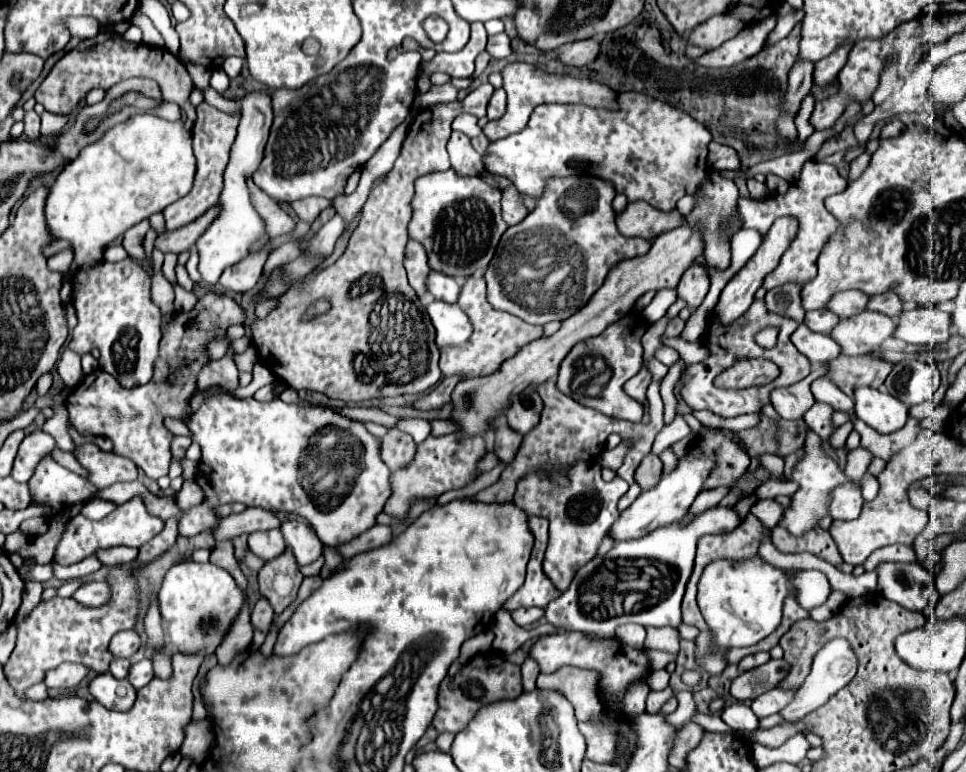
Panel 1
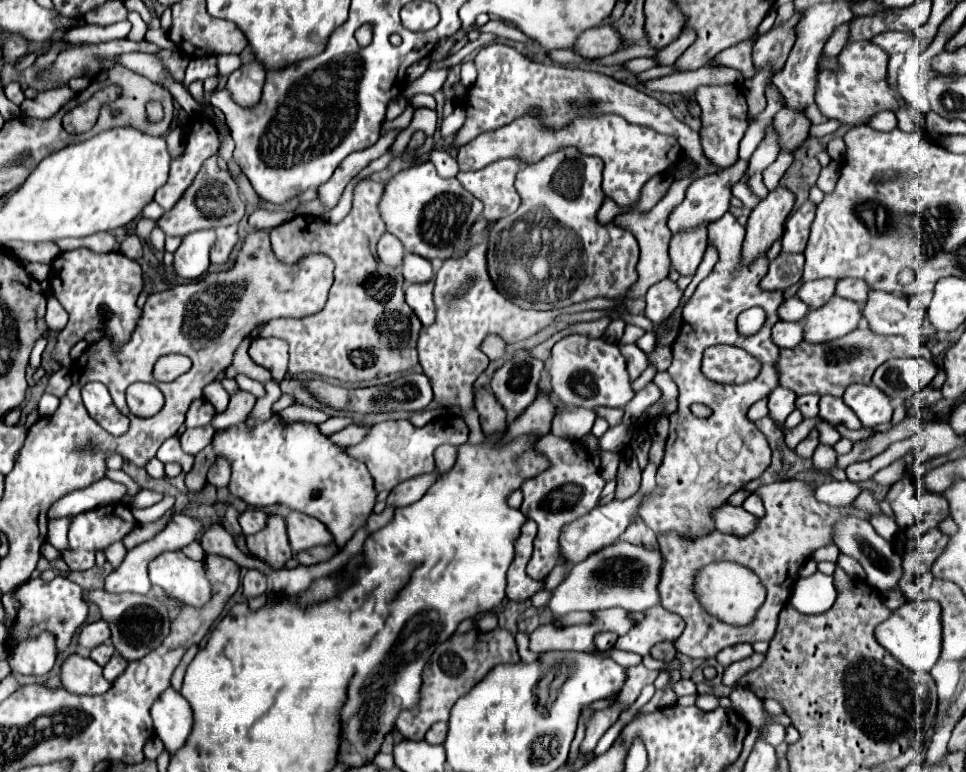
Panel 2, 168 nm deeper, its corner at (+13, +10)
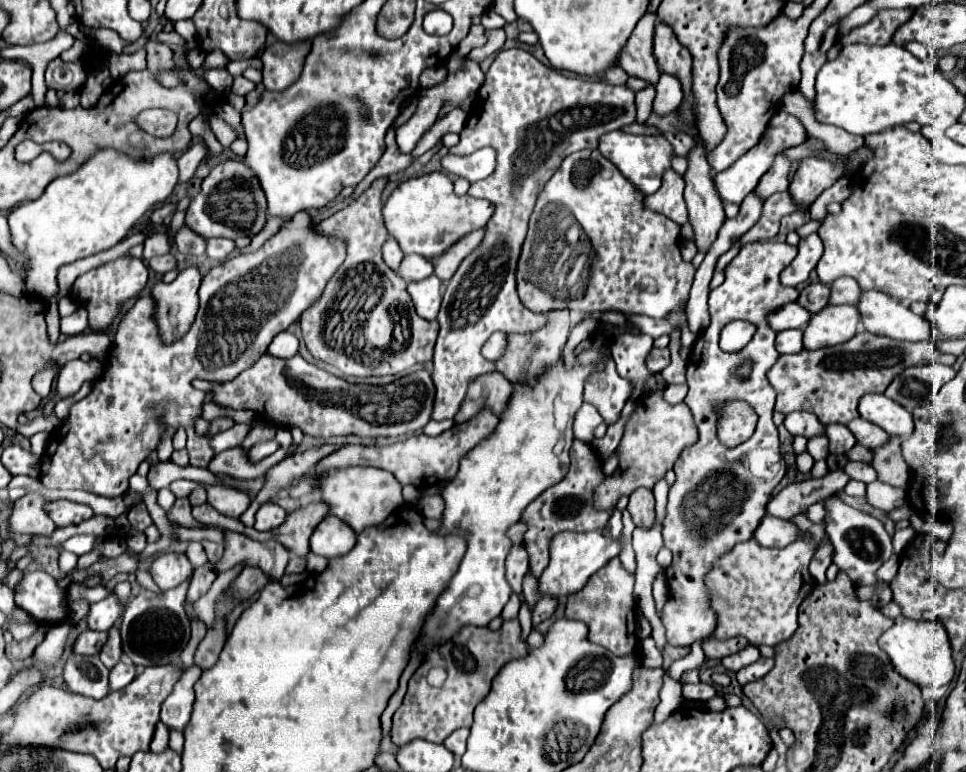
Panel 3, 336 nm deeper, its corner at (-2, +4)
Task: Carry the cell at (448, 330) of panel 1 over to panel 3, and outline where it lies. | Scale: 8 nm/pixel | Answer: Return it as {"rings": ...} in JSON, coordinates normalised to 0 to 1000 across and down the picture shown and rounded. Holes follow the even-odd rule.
{"rings":[[[446,355],[446,360],[440,360],[438,365],[425,365],[421,370],[421,378],[436,412],[440,415],[452,412],[457,396],[457,363],[450,355]]]}

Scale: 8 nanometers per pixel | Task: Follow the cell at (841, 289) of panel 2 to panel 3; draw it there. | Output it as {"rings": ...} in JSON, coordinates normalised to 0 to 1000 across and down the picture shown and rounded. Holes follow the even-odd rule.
{"rings":[[[866,360],[864,365],[860,365],[858,394],[887,394],[889,381],[891,373],[883,360]]]}

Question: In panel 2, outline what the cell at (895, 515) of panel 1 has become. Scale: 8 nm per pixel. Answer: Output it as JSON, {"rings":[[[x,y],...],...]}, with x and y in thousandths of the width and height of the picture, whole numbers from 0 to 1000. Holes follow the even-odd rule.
{"rings":[[[814,622],[814,624],[787,630],[784,640],[787,644],[793,644],[793,668],[787,671],[785,681],[772,694],[749,692],[743,687],[737,687],[720,697],[710,697],[700,689],[679,692],[683,712],[687,718],[687,733],[683,744],[683,785],[689,788],[692,793],[706,798],[706,803],[710,806],[706,824],[698,832],[700,842],[708,850],[731,855],[731,852],[739,852],[747,839],[760,837],[764,832],[776,832],[776,834],[785,829],[797,832],[803,819],[805,795],[814,785],[820,769],[820,759],[826,749],[828,733],[841,720],[843,712],[863,702],[865,679],[878,668],[901,674],[903,668],[915,666],[911,661],[911,650],[905,645],[901,635],[892,635],[888,645],[882,650],[882,655],[876,655],[876,658],[847,650],[830,622]],[[743,725],[758,725],[758,728],[778,736],[787,746],[789,756],[793,759],[793,767],[795,767],[793,780],[785,790],[783,803],[770,813],[758,813],[733,798],[716,767],[716,751],[718,751],[720,738]]]}

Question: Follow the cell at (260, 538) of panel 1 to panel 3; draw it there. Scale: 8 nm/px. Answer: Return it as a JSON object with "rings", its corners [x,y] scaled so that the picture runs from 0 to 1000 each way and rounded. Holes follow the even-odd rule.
{"rings":[[[274,650],[264,666],[264,687],[283,687],[285,681],[293,679],[297,663],[285,653],[285,650]]]}

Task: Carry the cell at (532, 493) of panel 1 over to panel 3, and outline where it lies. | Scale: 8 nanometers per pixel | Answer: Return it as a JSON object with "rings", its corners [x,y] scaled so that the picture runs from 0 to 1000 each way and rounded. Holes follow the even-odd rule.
{"rings":[[[595,570],[591,580],[591,606],[587,617],[579,627],[566,632],[554,650],[550,650],[539,671],[539,676],[546,679],[541,707],[548,718],[548,738],[554,749],[558,749],[568,731],[568,702],[577,689],[583,689],[583,687],[612,689],[628,681],[630,666],[614,658],[614,635],[624,622],[626,622],[626,614],[622,611],[622,596],[618,593],[612,575],[604,570]]]}

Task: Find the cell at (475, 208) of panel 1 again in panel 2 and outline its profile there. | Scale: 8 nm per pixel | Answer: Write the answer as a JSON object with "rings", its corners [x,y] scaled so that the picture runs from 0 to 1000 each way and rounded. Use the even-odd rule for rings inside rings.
{"rings":[[[447,210],[429,212],[404,231],[393,259],[400,298],[414,308],[418,321],[441,337],[478,332],[487,319],[487,295],[499,280],[501,264],[493,259],[472,231],[455,231]]]}

